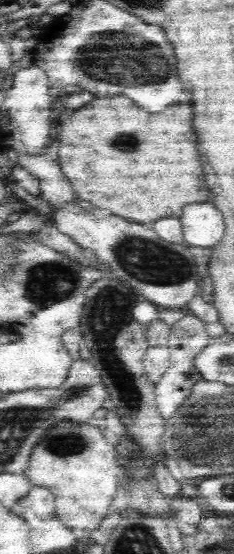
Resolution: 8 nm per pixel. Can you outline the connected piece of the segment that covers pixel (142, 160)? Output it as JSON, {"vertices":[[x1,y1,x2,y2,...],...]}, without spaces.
{"vertices":[[116,95,112,99,108,97,94,99,80,111,74,111,70,119,64,123,64,131,58,137,60,139,58,157,62,173,70,181,76,197,92,203,94,207,108,209,112,215,120,215,128,221,142,224,154,223,164,217,180,217,184,205,204,203,208,201,210,195,204,183,200,153,196,149,196,133,192,127,188,127,190,119,192,119,190,105,150,115,146,111,140,111,140,107,136,107,136,103,132,103,124,95]]}

